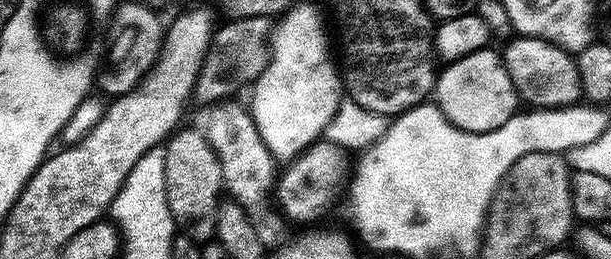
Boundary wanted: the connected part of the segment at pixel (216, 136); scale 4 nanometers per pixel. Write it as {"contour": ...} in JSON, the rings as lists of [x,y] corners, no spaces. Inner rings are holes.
{"contour":[[[230,100],[222,102],[214,102],[206,106],[200,107],[194,114],[194,122],[192,122],[193,129],[196,129],[204,135],[208,140],[214,153],[218,157],[218,162],[221,164],[221,174],[223,185],[225,189],[229,190],[229,194],[233,201],[238,202],[245,209],[256,208],[262,206],[267,200],[268,192],[273,189],[276,182],[276,174],[274,178],[275,159],[263,142],[263,138],[259,134],[258,126],[251,117],[249,111],[242,105],[242,107]]]}

